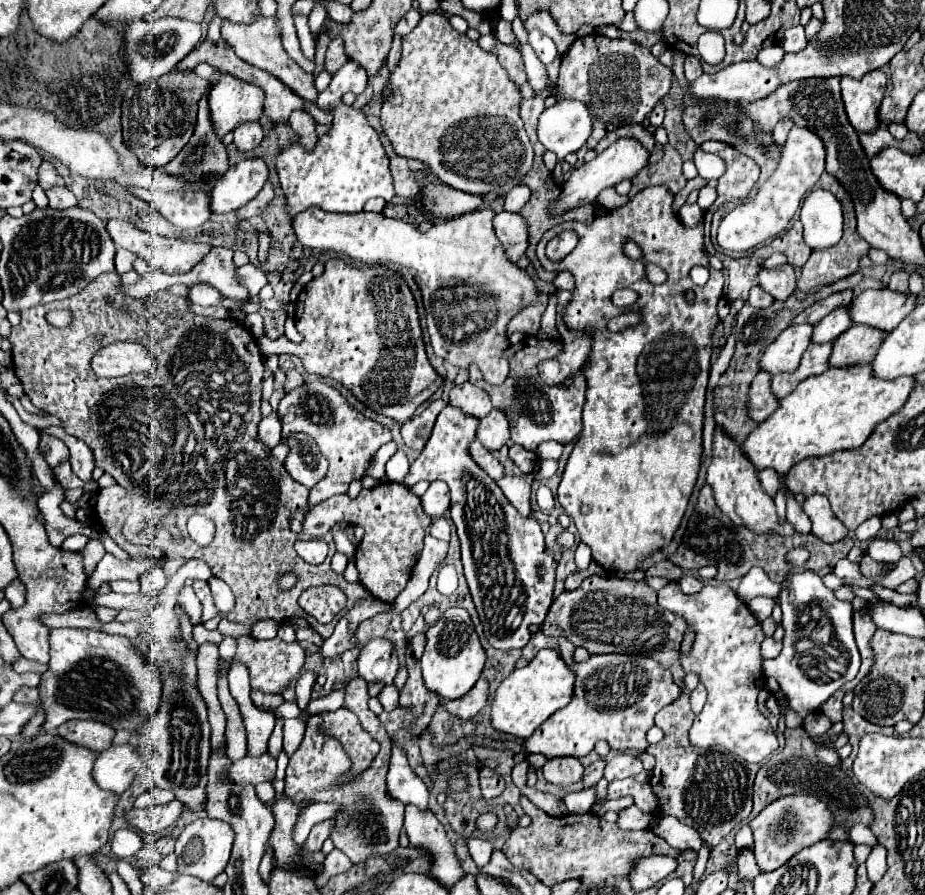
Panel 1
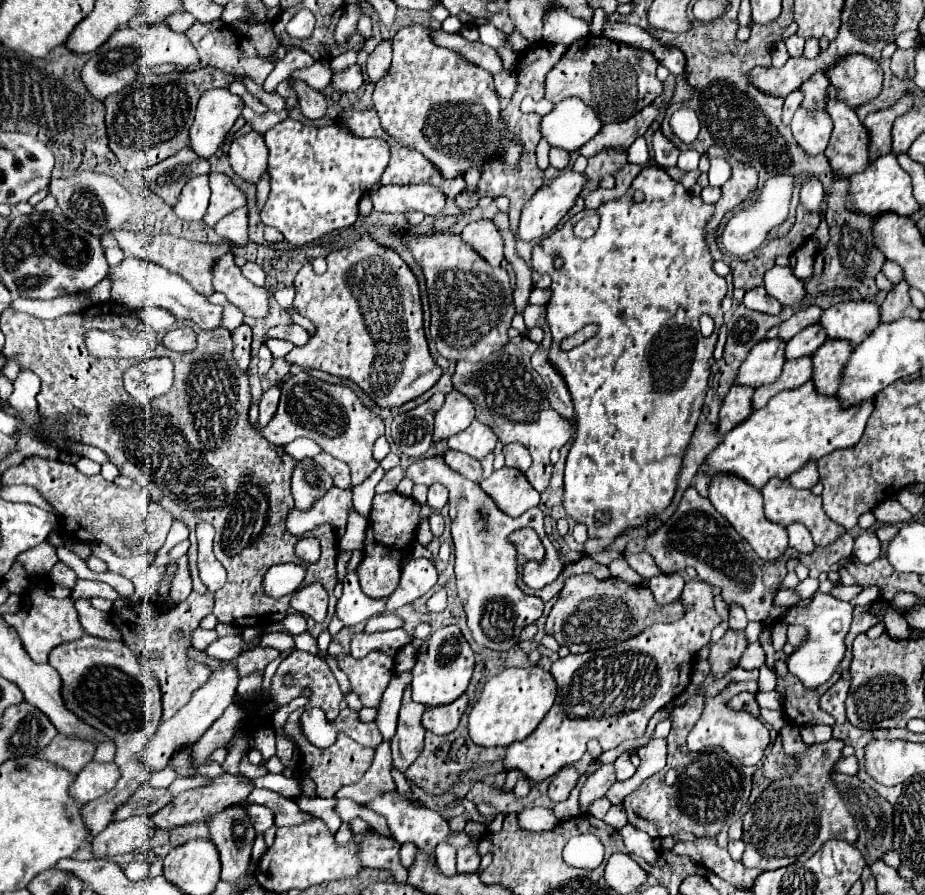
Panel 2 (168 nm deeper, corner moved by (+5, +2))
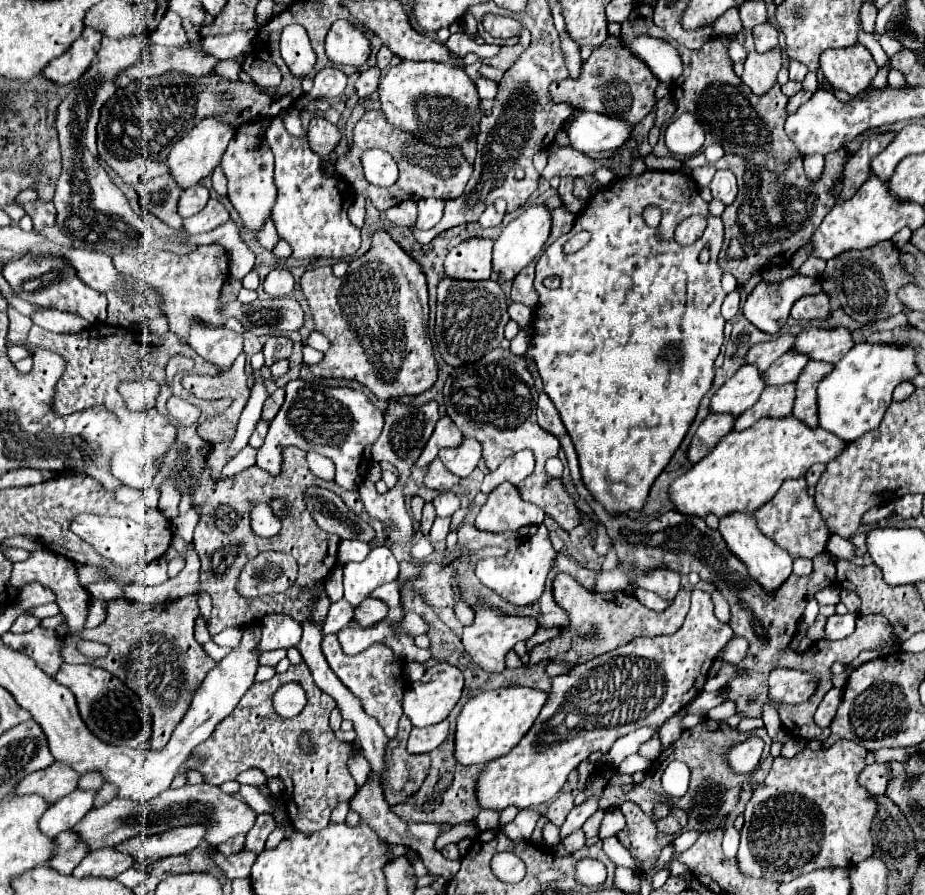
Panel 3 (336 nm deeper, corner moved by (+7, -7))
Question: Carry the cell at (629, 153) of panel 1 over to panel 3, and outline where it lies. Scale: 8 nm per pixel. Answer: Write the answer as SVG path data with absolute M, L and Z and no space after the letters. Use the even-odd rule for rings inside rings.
M544 203L526 207L524 213L518 215L514 221L510 221L504 227L504 231L500 233L500 237L496 239L496 243L494 243L494 259L492 259L494 271L502 279L512 281L518 275L518 271L522 267L526 267L540 253L540 249L544 247L544 243L546 243L546 239L550 235L550 225L552 225L552 211Z

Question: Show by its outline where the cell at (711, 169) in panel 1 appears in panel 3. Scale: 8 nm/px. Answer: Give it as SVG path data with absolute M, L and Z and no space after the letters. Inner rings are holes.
M706 165L706 167L698 167L698 169L694 169L694 171L692 171L692 177L696 179L696 183L698 183L698 185L702 185L702 187L704 187L704 185L708 185L708 183L710 183L710 179L712 179L714 171L716 171L716 169L714 169L714 167L708 167L708 165Z

